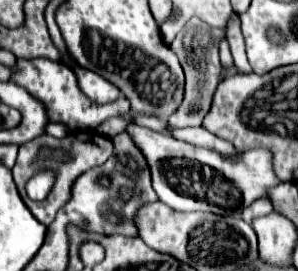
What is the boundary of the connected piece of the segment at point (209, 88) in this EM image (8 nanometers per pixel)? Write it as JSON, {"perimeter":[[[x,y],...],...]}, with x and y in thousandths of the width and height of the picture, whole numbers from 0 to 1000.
{"perimeter":[[[641,70],[614,114],[587,137],[574,159],[574,181],[594,196],[607,247],[621,262],[621,358],[601,387],[601,402],[567,432],[567,454],[581,469],[674,469],[688,424],[708,402],[715,343],[728,314],[742,306],[742,225],[735,225],[735,151],[755,144],[755,107],[715,107],[674,70]]]}

